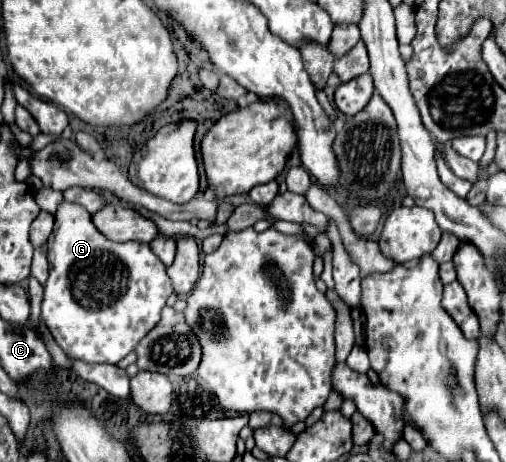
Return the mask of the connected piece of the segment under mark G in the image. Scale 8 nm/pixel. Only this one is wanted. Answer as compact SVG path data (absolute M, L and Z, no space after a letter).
M63 201L55 215L53 237L49 241L49 279L45 283L45 297L41 305L41 317L45 319L51 335L59 347L79 361L87 363L119 363L135 349L135 343L147 335L159 321L161 309L173 293L171 279L165 273L165 265L151 251L147 243L127 241L115 243L105 239L91 223L91 215L85 207Z

